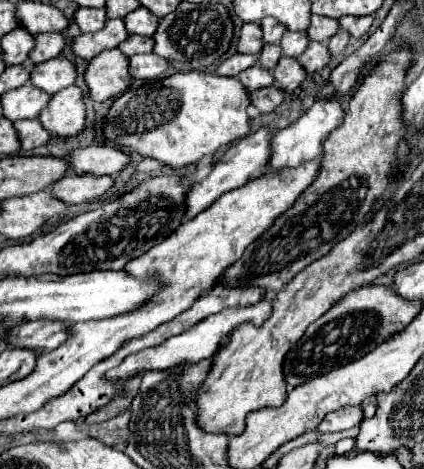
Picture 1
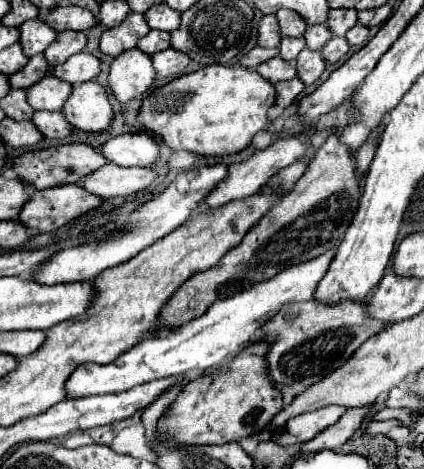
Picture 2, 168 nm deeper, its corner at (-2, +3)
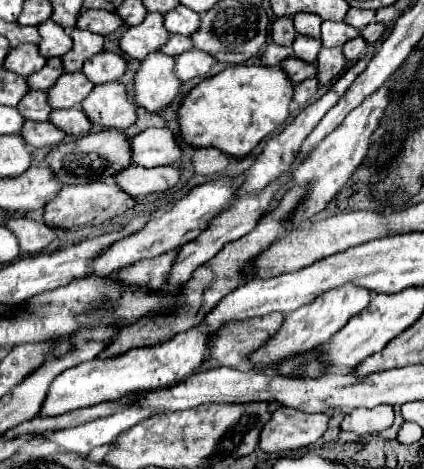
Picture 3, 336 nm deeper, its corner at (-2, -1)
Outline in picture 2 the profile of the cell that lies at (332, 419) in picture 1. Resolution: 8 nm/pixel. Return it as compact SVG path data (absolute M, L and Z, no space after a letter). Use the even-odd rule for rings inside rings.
M322 407L312 413L304 413L300 417L294 417L286 423L284 435L274 435L272 439L280 445L292 445L292 443L306 443L314 439L320 431L336 423L346 413L346 407Z

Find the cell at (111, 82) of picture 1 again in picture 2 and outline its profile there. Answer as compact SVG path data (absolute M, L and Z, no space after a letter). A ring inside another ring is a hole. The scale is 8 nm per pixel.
M130 49L110 63L108 87L120 103L126 103L132 97L142 95L154 83L154 77L156 73L150 55L140 49Z

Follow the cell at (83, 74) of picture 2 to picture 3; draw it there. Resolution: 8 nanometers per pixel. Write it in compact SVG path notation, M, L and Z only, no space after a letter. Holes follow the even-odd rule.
M102 51L102 53L94 55L92 59L88 59L84 63L82 71L96 85L108 83L108 81L118 81L126 71L126 59L118 53Z

